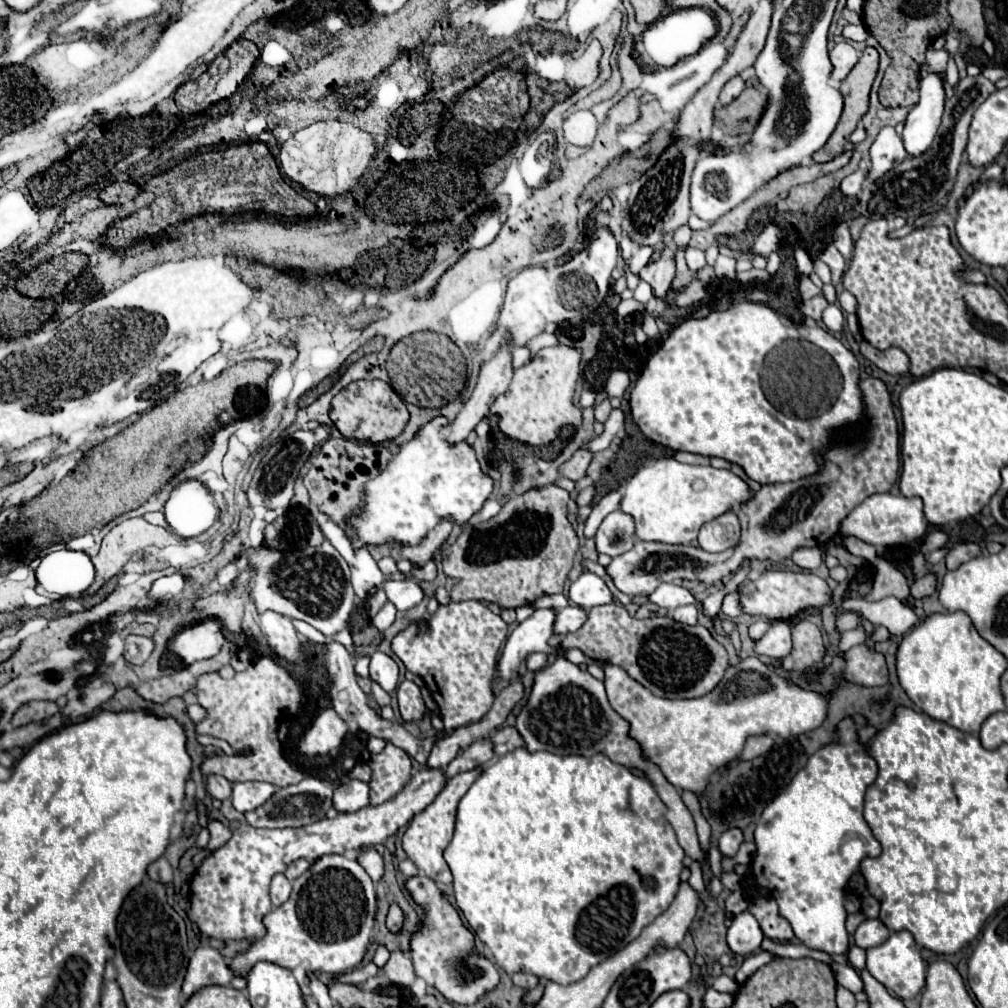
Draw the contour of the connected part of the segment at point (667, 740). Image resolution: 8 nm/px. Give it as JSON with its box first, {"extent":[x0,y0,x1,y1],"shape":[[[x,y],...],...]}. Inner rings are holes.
{"extent":[605,656,829,794],"shape":[[[757,656],[743,658],[739,664],[729,666],[723,680],[715,686],[715,690],[705,694],[703,698],[693,698],[693,700],[655,698],[647,688],[639,686],[639,682],[629,678],[623,668],[613,664],[605,666],[605,688],[607,688],[611,706],[631,724],[631,736],[643,746],[645,756],[661,768],[665,778],[675,788],[691,790],[695,794],[703,792],[703,786],[707,786],[709,774],[713,774],[719,766],[729,764],[741,754],[745,740],[749,736],[777,734],[779,738],[793,738],[819,728],[825,722],[829,712],[827,694],[803,690],[791,680],[789,674],[787,676],[783,674],[783,668],[779,664],[767,666]]]}

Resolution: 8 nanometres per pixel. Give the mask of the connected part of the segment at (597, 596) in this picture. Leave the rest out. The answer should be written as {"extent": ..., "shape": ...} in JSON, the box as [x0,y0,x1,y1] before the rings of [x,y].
{"extent":[567,572,613,610],"shape":[[[583,572],[575,582],[571,582],[569,586],[569,596],[567,596],[575,606],[583,608],[583,610],[591,610],[595,606],[603,606],[603,604],[613,604],[613,594],[609,592],[607,584],[591,572]]]}

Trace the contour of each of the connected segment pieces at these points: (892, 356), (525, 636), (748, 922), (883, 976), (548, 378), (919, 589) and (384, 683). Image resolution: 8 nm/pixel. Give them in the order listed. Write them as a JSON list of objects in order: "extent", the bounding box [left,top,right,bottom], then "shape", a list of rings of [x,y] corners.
[{"extent":[859,340,909,374],"shape":[[[863,340],[859,344],[859,350],[869,362],[873,362],[877,368],[885,370],[887,374],[905,374],[909,370],[909,358],[899,348],[889,348],[885,352],[879,352],[869,342]]]},{"extent":[495,610,555,680],"shape":[[[535,610],[531,618],[521,622],[507,638],[501,658],[495,664],[495,678],[515,680],[523,660],[533,652],[547,652],[547,640],[553,634],[555,610]]]},{"extent":[727,910,763,956],"shape":[[[749,910],[733,918],[727,932],[727,942],[733,954],[747,956],[761,946],[761,940],[763,940],[763,930]]]},{"extent":[865,930,925,1000],"shape":[[[909,930],[893,932],[883,944],[869,948],[865,968],[869,970],[869,974],[875,980],[879,980],[887,990],[893,990],[901,1000],[917,996],[921,992],[921,988],[925,986],[925,962],[921,958],[919,946],[915,944],[913,934]]]},{"extent":[491,346,581,446],"shape":[[[551,346],[539,350],[539,354],[521,366],[509,384],[511,390],[495,398],[491,414],[497,414],[499,428],[513,440],[533,446],[549,444],[557,438],[563,424],[581,424],[581,410],[573,406],[573,392],[579,376],[581,352],[569,346]]]},{"extent":[911,574,935,598],"shape":[[[925,574],[923,578],[919,578],[919,580],[913,582],[911,596],[913,598],[923,598],[923,596],[933,594],[933,590],[935,590],[935,576],[933,574]]]},{"extent":[369,652,399,694],"shape":[[[375,652],[371,656],[369,678],[373,682],[377,682],[385,692],[391,694],[397,688],[397,676],[399,676],[399,668],[391,656],[387,656],[383,652]]]}]

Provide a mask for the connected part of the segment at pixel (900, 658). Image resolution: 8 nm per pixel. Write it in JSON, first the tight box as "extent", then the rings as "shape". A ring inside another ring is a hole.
{"extent":[897,612,1007,734],"shape":[[[943,612],[929,616],[903,638],[897,650],[897,676],[905,694],[931,718],[969,734],[977,734],[987,716],[1005,710],[999,690],[999,678],[1005,668],[1007,660],[1003,658],[1003,654],[999,654],[987,640],[979,636],[979,632],[971,626],[971,620],[963,612]]]}

